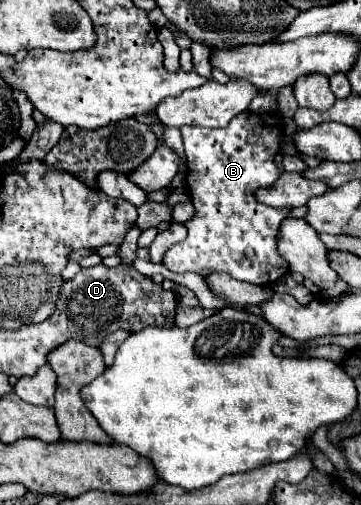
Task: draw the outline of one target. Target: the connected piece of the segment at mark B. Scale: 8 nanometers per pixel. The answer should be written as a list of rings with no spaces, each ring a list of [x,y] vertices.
[[[251,111],[239,113],[235,119],[229,121],[223,129],[207,129],[207,127],[181,127],[183,141],[185,141],[185,155],[187,155],[187,177],[185,185],[191,195],[191,203],[195,213],[189,221],[185,221],[187,237],[181,243],[171,245],[163,257],[163,265],[173,273],[193,271],[207,279],[213,271],[227,273],[237,281],[257,283],[257,285],[271,285],[283,275],[289,273],[287,261],[279,257],[277,251],[277,237],[279,225],[287,217],[289,209],[275,209],[269,205],[259,203],[253,193],[259,187],[269,187],[279,179],[281,171],[275,165],[275,155],[279,151],[279,141],[283,137],[283,119],[277,115],[257,115]]]

